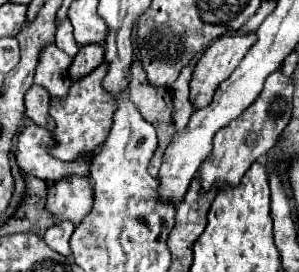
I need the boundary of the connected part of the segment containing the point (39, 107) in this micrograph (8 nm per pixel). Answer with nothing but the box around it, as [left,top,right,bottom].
[25,86,55,130]

